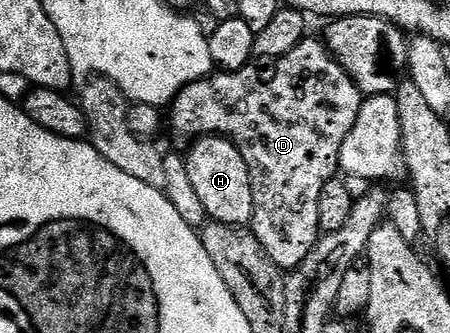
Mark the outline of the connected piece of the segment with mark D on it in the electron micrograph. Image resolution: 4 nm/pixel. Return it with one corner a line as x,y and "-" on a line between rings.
312,37
304,38
298,45
294,45
294,49
290,49
290,53
286,53
286,57
275,60
273,67
276,68
273,69
272,76
269,79
263,79
258,72
252,71
251,66
244,67
241,71
213,73
207,79
199,79
181,89
173,97
166,111
166,123
167,126
168,123
172,126
174,138
195,141
205,137
219,137
230,140
240,150
242,161
246,161
246,169
250,173
250,185
254,193
254,213
252,214
250,232
264,251
265,258
284,273
291,273
296,270
296,267
301,266
321,238
320,226
318,225
318,197
322,197
322,189
326,189
329,181
337,178
340,171
342,141
346,141
346,133
350,133
350,129
354,129
354,121
358,121
358,113
362,102
362,96
356,87
356,82
344,72
342,65
338,65
338,61
328,52
327,46
319,38
316,39
312,39

